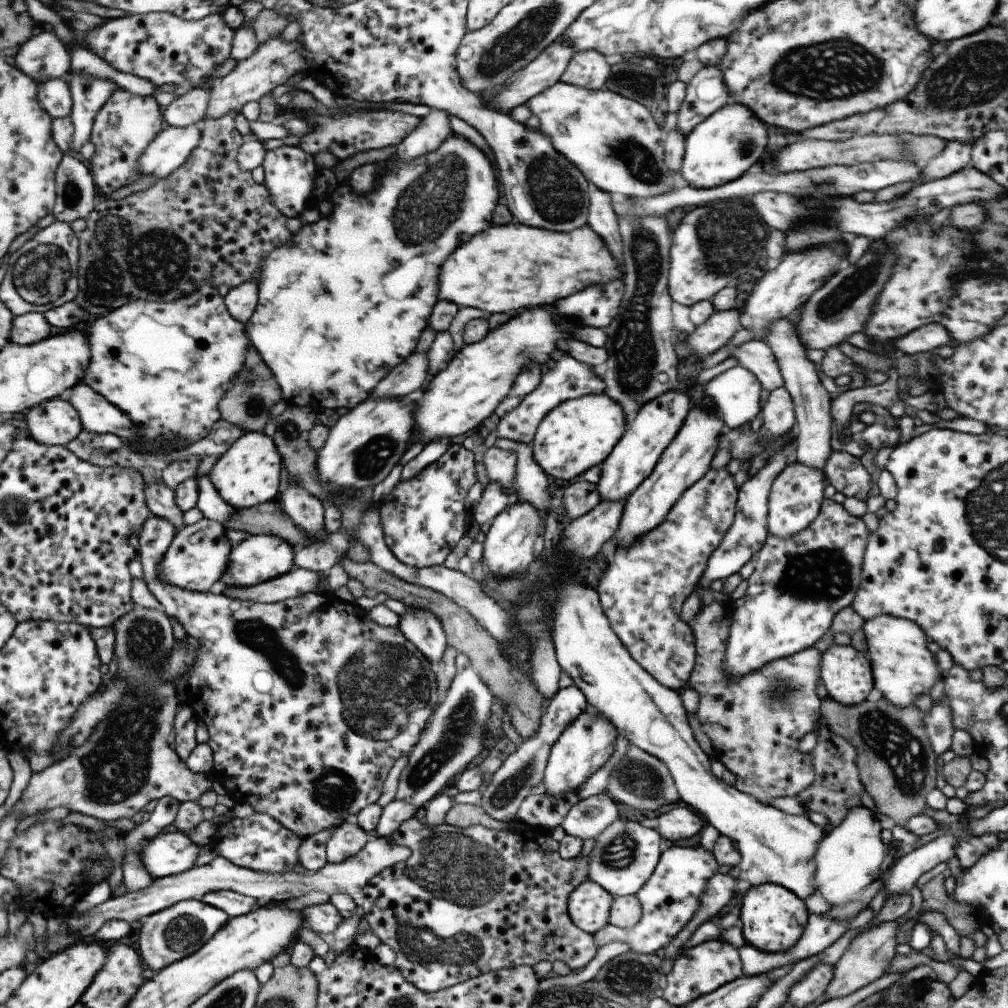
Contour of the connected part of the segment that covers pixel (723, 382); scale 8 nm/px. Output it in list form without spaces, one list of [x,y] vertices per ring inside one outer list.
[[[737,365],[715,376],[704,387],[704,394],[715,402],[729,428],[750,424],[761,411],[760,381],[747,368]]]

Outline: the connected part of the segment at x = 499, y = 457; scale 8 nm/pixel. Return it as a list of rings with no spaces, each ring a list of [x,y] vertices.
[[[489,448],[483,457],[486,476],[492,482],[498,482],[506,494],[514,495],[517,454],[515,451]]]

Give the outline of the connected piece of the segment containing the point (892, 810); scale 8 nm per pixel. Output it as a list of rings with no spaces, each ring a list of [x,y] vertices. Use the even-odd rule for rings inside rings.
[[[880,696],[876,701],[862,701],[860,704],[846,706],[830,698],[821,701],[821,716],[828,728],[846,742],[851,742],[856,748],[856,766],[858,778],[864,785],[878,812],[890,816],[897,826],[906,828],[906,822],[914,816],[924,813],[927,809],[927,796],[936,788],[937,754],[932,750],[930,738],[924,726],[925,713],[916,705],[908,708],[896,708],[886,698]]]

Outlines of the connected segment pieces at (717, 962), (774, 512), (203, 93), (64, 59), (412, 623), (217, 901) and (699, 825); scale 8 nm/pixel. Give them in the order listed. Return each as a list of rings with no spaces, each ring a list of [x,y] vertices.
[[[720,938],[704,941],[682,950],[674,961],[670,974],[666,975],[668,984],[664,988],[663,997],[674,1007],[686,1006],[692,1000],[710,994],[719,986],[742,976],[742,961],[735,946]]]
[[[796,461],[788,464],[770,489],[768,501],[768,534],[776,538],[790,538],[808,528],[811,522],[818,516],[824,498],[824,489],[828,482],[822,470],[810,468],[802,462]]]
[[[192,88],[190,92],[178,96],[162,111],[166,126],[184,127],[198,124],[206,114],[210,102],[211,88]]]
[[[38,32],[20,46],[14,56],[15,67],[36,82],[60,78],[70,72],[70,50],[51,32]]]
[[[406,607],[406,613],[398,615],[400,618],[398,628],[423,654],[424,658],[435,666],[448,648],[444,628],[440,620],[430,610]]]
[[[227,890],[208,892],[208,894],[204,894],[200,898],[200,901],[224,910],[231,918],[246,915],[262,904],[262,901],[259,899]]]
[[[676,806],[664,814],[660,813],[656,820],[656,832],[670,842],[685,840],[701,833],[705,825],[704,819],[689,806]]]

